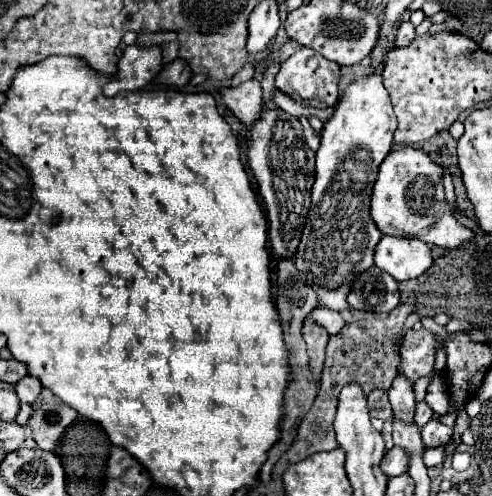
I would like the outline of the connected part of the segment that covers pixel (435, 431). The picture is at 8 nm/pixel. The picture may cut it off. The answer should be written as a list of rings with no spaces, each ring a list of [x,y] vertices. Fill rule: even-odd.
[[[430,420],[422,432],[424,446],[442,446],[450,440],[450,436],[452,436],[452,430],[446,428],[444,424],[440,424],[438,420]]]

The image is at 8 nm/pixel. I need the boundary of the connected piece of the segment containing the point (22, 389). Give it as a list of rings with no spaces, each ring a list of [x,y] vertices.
[[[26,376],[26,378],[22,378],[22,380],[16,384],[16,394],[18,394],[20,402],[28,402],[28,404],[32,404],[32,402],[40,396],[42,388],[44,388],[44,386],[40,386],[38,378]]]

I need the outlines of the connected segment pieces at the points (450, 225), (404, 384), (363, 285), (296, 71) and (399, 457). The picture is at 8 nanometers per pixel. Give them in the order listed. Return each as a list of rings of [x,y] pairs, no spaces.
[[[410,146],[392,150],[380,166],[370,204],[370,214],[382,234],[418,238],[426,244],[436,244],[442,248],[456,248],[460,242],[470,240],[472,232],[456,222],[452,210],[444,200],[442,180],[444,168],[436,164],[424,150]]]
[[[396,376],[392,382],[392,388],[388,390],[390,402],[392,402],[392,410],[394,422],[404,422],[406,426],[416,426],[414,422],[414,408],[416,408],[416,400],[412,394],[412,382],[408,382],[404,376]]]
[[[372,266],[356,278],[348,304],[356,310],[390,312],[400,304],[398,282],[378,266]]]
[[[300,48],[280,66],[280,72],[276,74],[276,86],[280,92],[308,106],[328,108],[334,106],[338,100],[338,78],[340,78],[340,66],[336,62],[324,58],[320,52],[312,48]]]
[[[394,446],[392,450],[388,450],[388,452],[384,454],[380,468],[382,468],[382,472],[384,472],[388,478],[394,478],[394,476],[404,474],[406,468],[408,468],[408,456],[406,456],[406,452]]]

